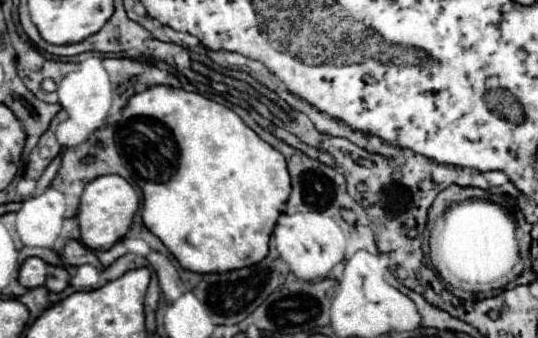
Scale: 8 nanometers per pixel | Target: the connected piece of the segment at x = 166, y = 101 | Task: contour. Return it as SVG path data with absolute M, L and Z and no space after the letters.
M152 86L134 94L116 124L116 146L122 162L144 194L142 220L176 260L192 272L224 272L252 266L268 254L268 240L276 218L290 196L288 168L278 150L256 138L242 118L230 108L172 86Z

